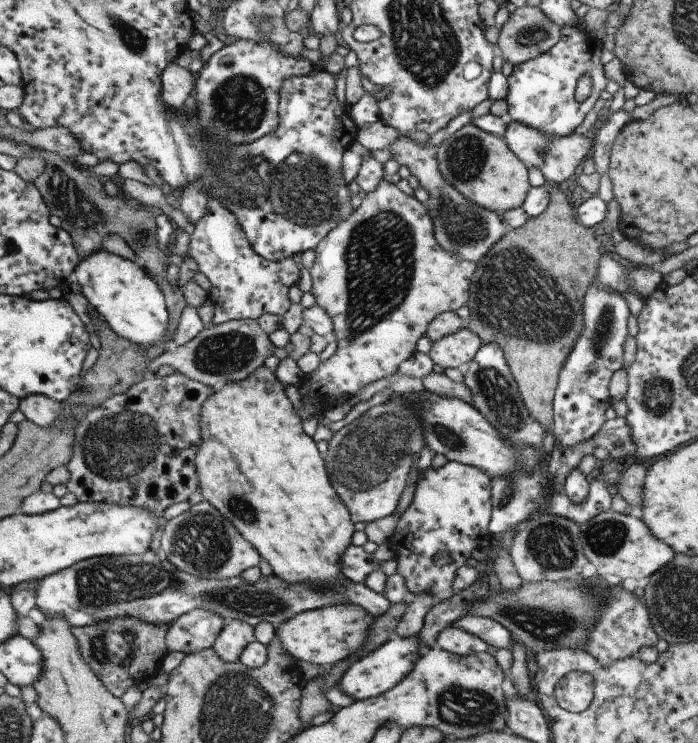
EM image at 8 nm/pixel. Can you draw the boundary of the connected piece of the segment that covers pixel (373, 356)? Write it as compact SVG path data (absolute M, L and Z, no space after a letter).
M383 180L375 192L367 193L355 212L330 232L314 252L311 293L316 304L332 316L335 332L331 339L336 341L337 349L313 372L304 374L298 392L301 398L307 396L323 409L351 402L351 398L369 384L395 374L401 364L417 352L417 342L427 335L429 324L437 316L468 304L470 284L479 268L477 262L447 252L437 242L435 220L427 206L387 180Z

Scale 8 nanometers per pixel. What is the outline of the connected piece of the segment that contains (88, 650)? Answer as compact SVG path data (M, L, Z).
M123 616L113 618L86 627L73 627L73 632L79 640L79 650L93 672L102 680L109 692L115 696L123 696L131 686L138 686L143 680L148 680L161 669L163 658L169 653L167 648L167 632L171 624L149 624L141 618Z

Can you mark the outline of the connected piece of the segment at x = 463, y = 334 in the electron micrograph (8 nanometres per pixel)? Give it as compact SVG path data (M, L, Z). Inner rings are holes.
M465 325L459 332L434 342L429 353L441 368L457 368L464 371L471 360L476 359L482 344L481 338Z

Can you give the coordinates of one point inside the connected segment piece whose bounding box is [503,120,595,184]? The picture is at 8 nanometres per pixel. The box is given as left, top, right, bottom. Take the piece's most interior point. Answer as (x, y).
(558, 157)

